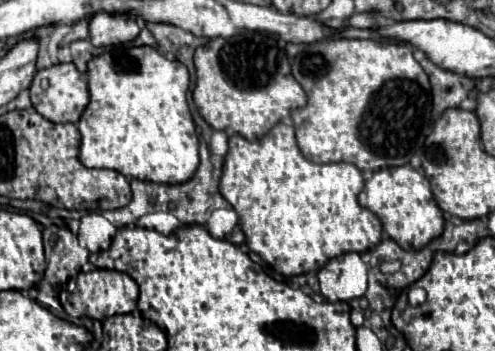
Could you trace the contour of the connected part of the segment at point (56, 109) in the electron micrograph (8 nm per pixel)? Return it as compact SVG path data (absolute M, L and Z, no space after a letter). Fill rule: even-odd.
M56 64L46 70L38 70L32 86L30 86L30 98L38 114L42 114L50 122L72 122L76 124L88 106L88 86L82 80L80 72L76 70L74 64Z

